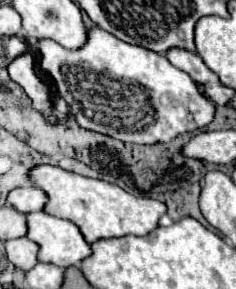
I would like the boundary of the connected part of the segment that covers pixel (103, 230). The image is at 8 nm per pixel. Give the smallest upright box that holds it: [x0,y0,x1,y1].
[29,165,165,243]

